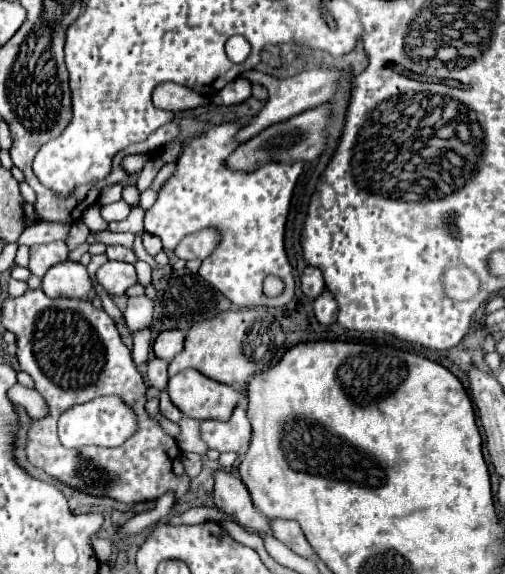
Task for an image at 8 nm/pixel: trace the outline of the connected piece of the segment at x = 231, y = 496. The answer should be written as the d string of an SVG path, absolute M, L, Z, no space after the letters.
M214 471L214 501L220 511L232 515L234 521L248 531L270 533L268 519L252 505L248 489L236 475L228 471Z

